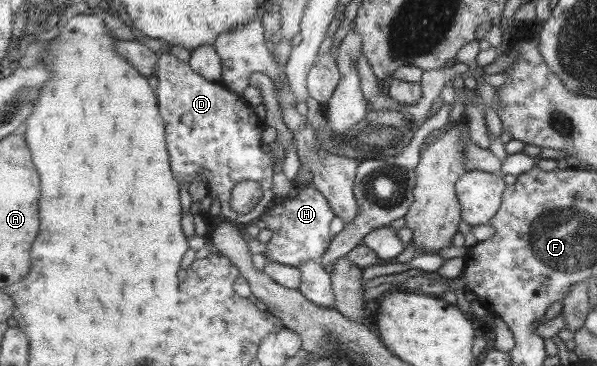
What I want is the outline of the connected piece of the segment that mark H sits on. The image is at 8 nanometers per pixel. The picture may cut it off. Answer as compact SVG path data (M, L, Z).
M301 188L292 198L278 200L267 208L267 214L261 214L259 219L271 231L271 238L265 243L266 261L277 262L298 268L303 260L311 260L319 264L323 251L327 249L332 235L329 235L329 223L334 213L329 208L327 200L314 188Z

